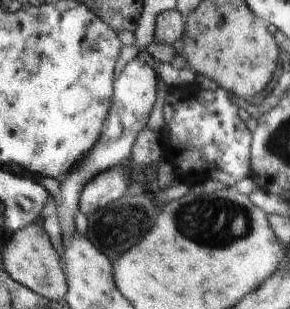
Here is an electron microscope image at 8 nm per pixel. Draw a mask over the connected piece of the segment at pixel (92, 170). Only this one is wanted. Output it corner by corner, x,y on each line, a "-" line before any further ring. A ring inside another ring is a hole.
134,57
124,67
120,75
116,75
116,82
113,84
113,105
108,121
105,121
101,137
93,147
88,157
80,161
80,167
76,171
70,171
60,179
60,193
54,196
56,203
56,213
58,213
58,223
60,223
61,235
70,237
75,232
74,215
80,209
81,189
93,179
108,169
120,166
124,159
128,159
130,149
137,141
142,129
147,127
148,115
150,109
156,101
156,75
154,71
144,63
144,61

